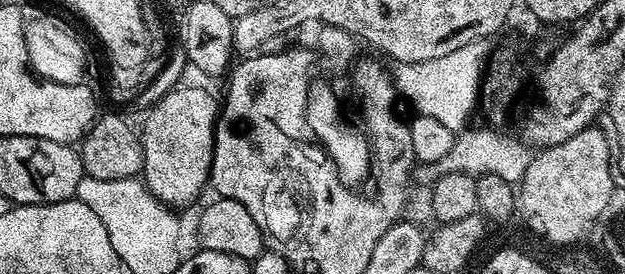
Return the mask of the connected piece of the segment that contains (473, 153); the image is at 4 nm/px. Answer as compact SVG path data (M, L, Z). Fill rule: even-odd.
M484 126L484 129L466 129L455 138L452 149L440 161L427 164L429 180L435 181L444 175L468 174L475 179L485 174L502 177L512 186L519 186L535 157L536 151L519 136L512 137L500 127Z

